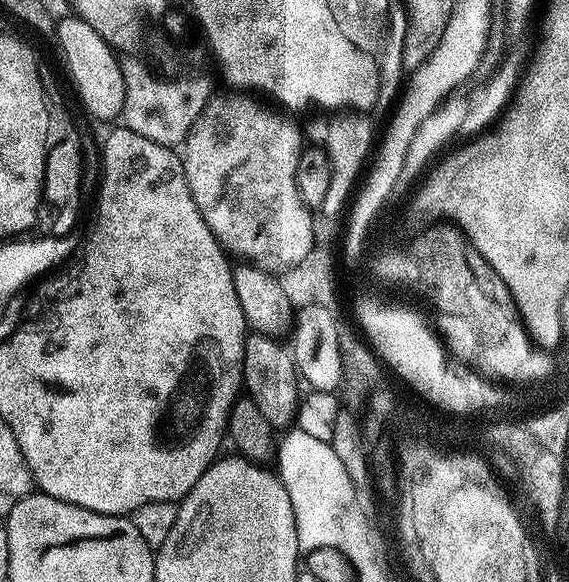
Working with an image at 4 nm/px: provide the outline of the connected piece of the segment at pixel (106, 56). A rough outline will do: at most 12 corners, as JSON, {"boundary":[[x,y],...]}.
{"boundary":[[78,17],[57,40],[92,120],[118,120],[125,81],[119,56]]}

